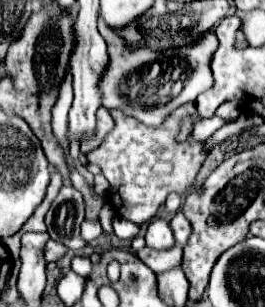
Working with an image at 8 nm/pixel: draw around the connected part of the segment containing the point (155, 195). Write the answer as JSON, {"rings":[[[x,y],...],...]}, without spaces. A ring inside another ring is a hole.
{"rings":[[[195,103],[177,107],[159,127],[143,125],[119,109],[111,109],[111,115],[115,119],[115,127],[105,135],[97,149],[87,153],[87,161],[99,165],[101,173],[109,181],[107,203],[115,207],[117,215],[135,225],[143,225],[157,215],[157,209],[165,203],[169,193],[183,195],[187,185],[191,185],[197,171],[201,169],[207,157],[205,143],[197,141],[193,135],[189,135],[185,141],[177,139],[185,117],[191,117],[193,123],[199,123],[201,117]]]}

